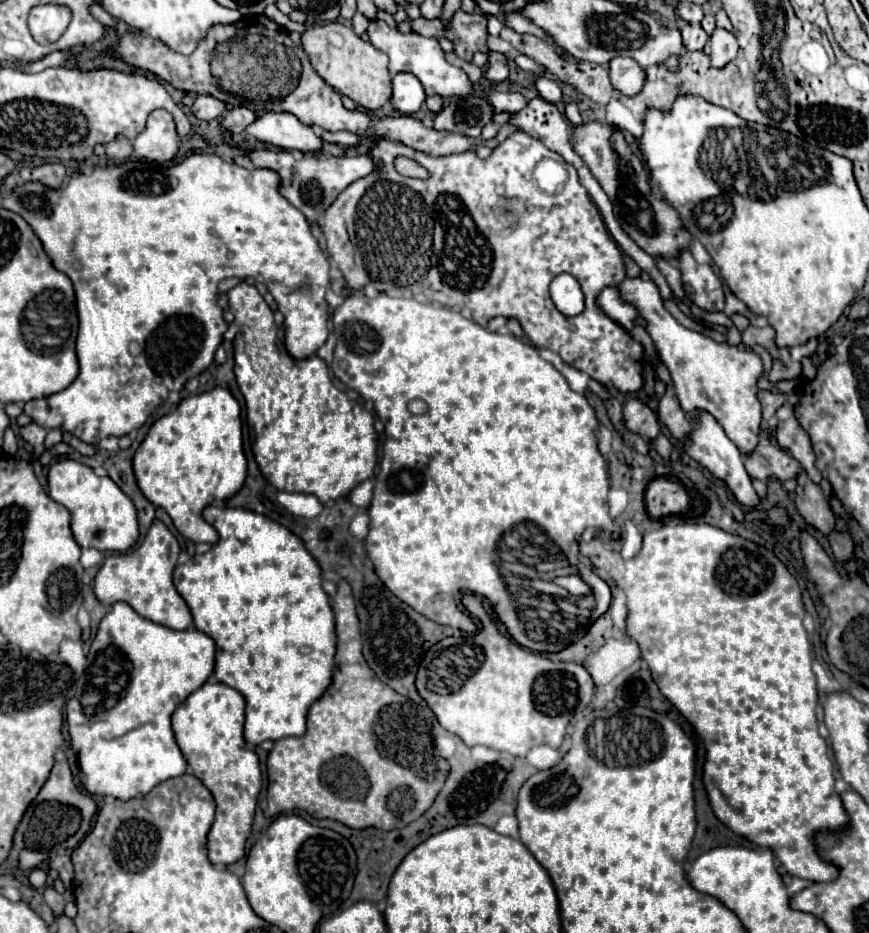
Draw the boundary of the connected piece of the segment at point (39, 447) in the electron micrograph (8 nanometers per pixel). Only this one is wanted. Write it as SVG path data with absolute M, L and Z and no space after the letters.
M29 423L29 425L25 425L25 427L19 429L19 435L21 435L27 443L33 445L34 450L29 459L29 463L33 464L40 457L41 453L43 453L43 441L45 441L47 431L45 431L43 427L35 425L35 423Z

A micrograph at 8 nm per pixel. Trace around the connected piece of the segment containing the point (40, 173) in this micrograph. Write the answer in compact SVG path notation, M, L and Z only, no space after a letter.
M43 163L39 167L23 167L19 175L21 181L41 181L47 187L57 189L65 179L65 167L61 163Z

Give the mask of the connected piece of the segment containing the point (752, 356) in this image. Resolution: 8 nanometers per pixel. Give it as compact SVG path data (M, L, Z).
M627 277L623 283L619 283L619 289L621 289L623 297L627 301L631 301L639 309L639 315L647 321L647 333L651 335L659 357L663 359L663 363L667 365L667 369L671 373L671 379L673 379L673 385L675 385L675 391L677 391L677 399L681 403L681 409L691 419L691 423L699 423L699 415L709 413L719 421L719 425L725 429L727 437L737 445L737 449L743 455L753 453L753 449L759 445L759 433L761 433L761 405L759 405L759 399L757 399L757 393L759 393L757 381L763 373L761 357L753 351L739 351L737 347L731 347L727 343L717 343L703 333L697 333L697 331L691 331L691 329L683 327L665 309L663 299L661 299L661 295L657 291L657 285L653 281L645 281L641 277L637 277L637 279Z

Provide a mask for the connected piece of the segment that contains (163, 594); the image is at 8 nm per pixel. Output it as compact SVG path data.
M155 519L153 525L147 531L147 537L143 539L141 547L135 551L129 551L125 555L111 555L105 559L101 569L95 575L95 597L103 605L113 605L117 601L129 603L141 617L165 625L169 629L183 631L191 627L193 617L189 613L187 603L177 593L171 573L175 569L179 555L179 543L175 535L159 521Z

